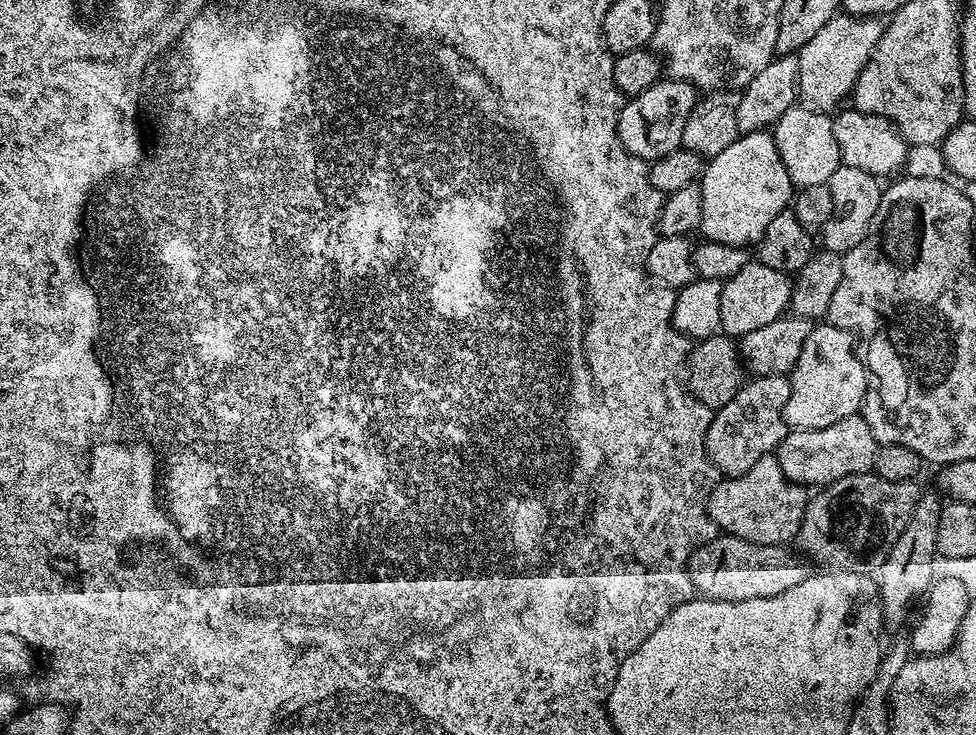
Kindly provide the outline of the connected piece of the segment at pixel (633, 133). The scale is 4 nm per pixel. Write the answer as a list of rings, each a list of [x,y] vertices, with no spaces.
[[[661,78],[657,80],[655,84],[650,85],[646,90],[642,90],[642,94],[631,97],[621,107],[618,126],[616,127],[620,146],[631,156],[637,156],[639,160],[645,162],[660,160],[671,152],[677,151],[682,145],[682,130],[686,130],[686,118],[690,118],[690,114],[694,110],[698,99],[698,90],[693,84],[687,84],[685,80],[671,79]]]

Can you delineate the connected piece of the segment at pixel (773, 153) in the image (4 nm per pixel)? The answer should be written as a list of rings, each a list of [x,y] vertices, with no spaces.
[[[768,130],[749,132],[741,135],[722,154],[711,157],[704,165],[704,171],[698,181],[702,198],[702,218],[699,231],[705,232],[707,239],[714,244],[755,245],[766,234],[766,226],[778,218],[780,212],[789,207],[794,195],[794,185],[788,167],[780,161],[773,133]]]

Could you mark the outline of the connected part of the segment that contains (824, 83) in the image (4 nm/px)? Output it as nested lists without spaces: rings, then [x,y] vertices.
[[[847,14],[831,16],[826,26],[822,26],[818,34],[814,34],[810,42],[806,42],[799,49],[799,103],[811,112],[835,113],[844,104],[843,100],[847,101],[851,97],[858,74],[862,74],[884,29],[885,25],[876,18]]]

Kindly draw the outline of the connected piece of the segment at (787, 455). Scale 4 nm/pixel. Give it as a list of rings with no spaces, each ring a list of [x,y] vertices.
[[[855,414],[818,430],[789,431],[774,455],[789,480],[801,486],[827,486],[847,476],[867,473],[876,463],[877,447],[874,434],[870,434],[870,426],[866,426],[863,415]]]

